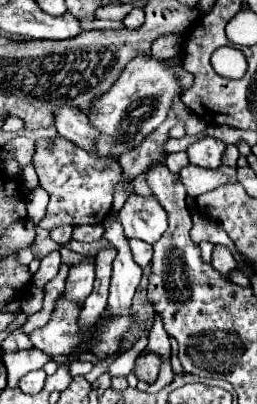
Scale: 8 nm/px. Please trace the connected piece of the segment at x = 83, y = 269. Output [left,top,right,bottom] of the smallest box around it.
[65,256,95,302]

